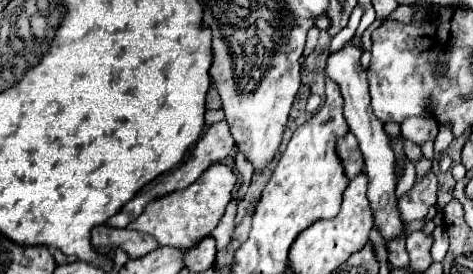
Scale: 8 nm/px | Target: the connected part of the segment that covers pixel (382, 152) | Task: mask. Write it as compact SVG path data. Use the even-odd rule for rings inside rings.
M352 37L340 51L336 53L330 53L328 61L326 61L326 67L324 67L324 73L326 77L330 77L332 81L338 83L340 91L342 91L342 97L344 97L344 117L348 121L348 127L350 127L350 133L356 135L358 139L358 145L364 153L364 159L366 159L366 175L370 179L370 185L368 185L368 199L372 203L372 209L374 209L374 225L380 227L380 233L384 237L384 241L392 239L392 237L398 237L402 233L402 227L404 227L404 221L398 213L398 199L394 195L396 191L396 183L398 183L398 177L396 177L396 157L392 153L392 147L390 147L390 141L388 141L388 135L384 131L384 125L378 117L374 117L372 113L372 107L370 107L370 95L368 95L368 79L366 79L366 71L362 71L360 67L360 55L362 55L362 49L356 45L356 37Z

